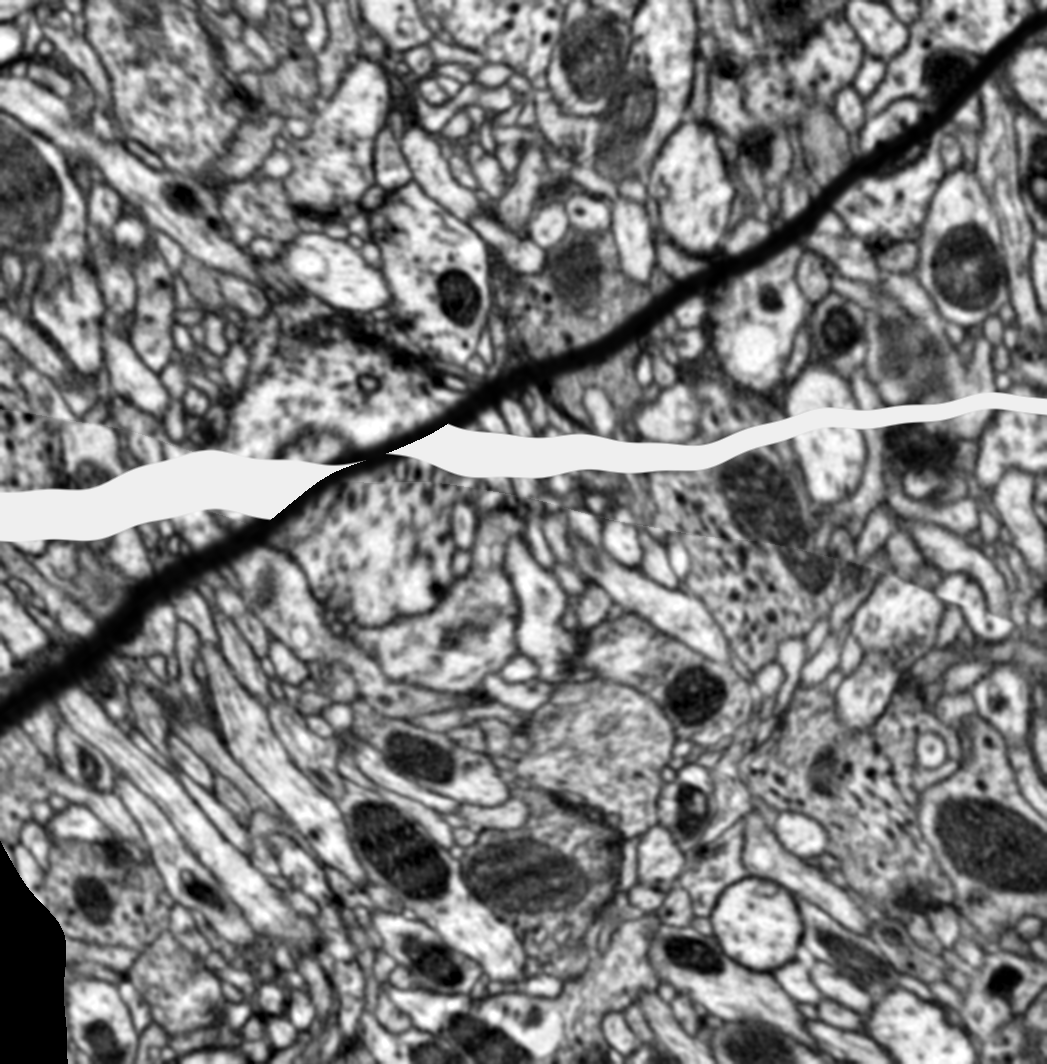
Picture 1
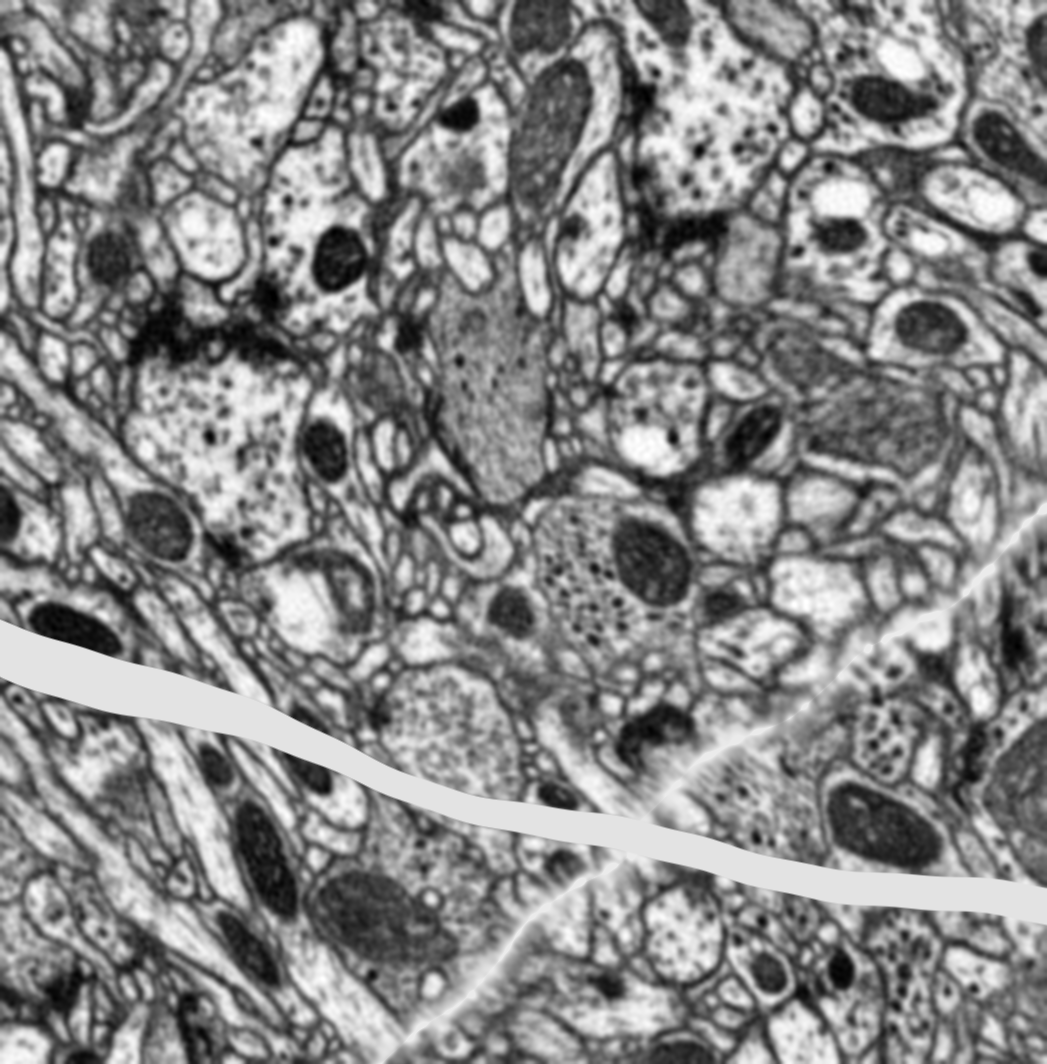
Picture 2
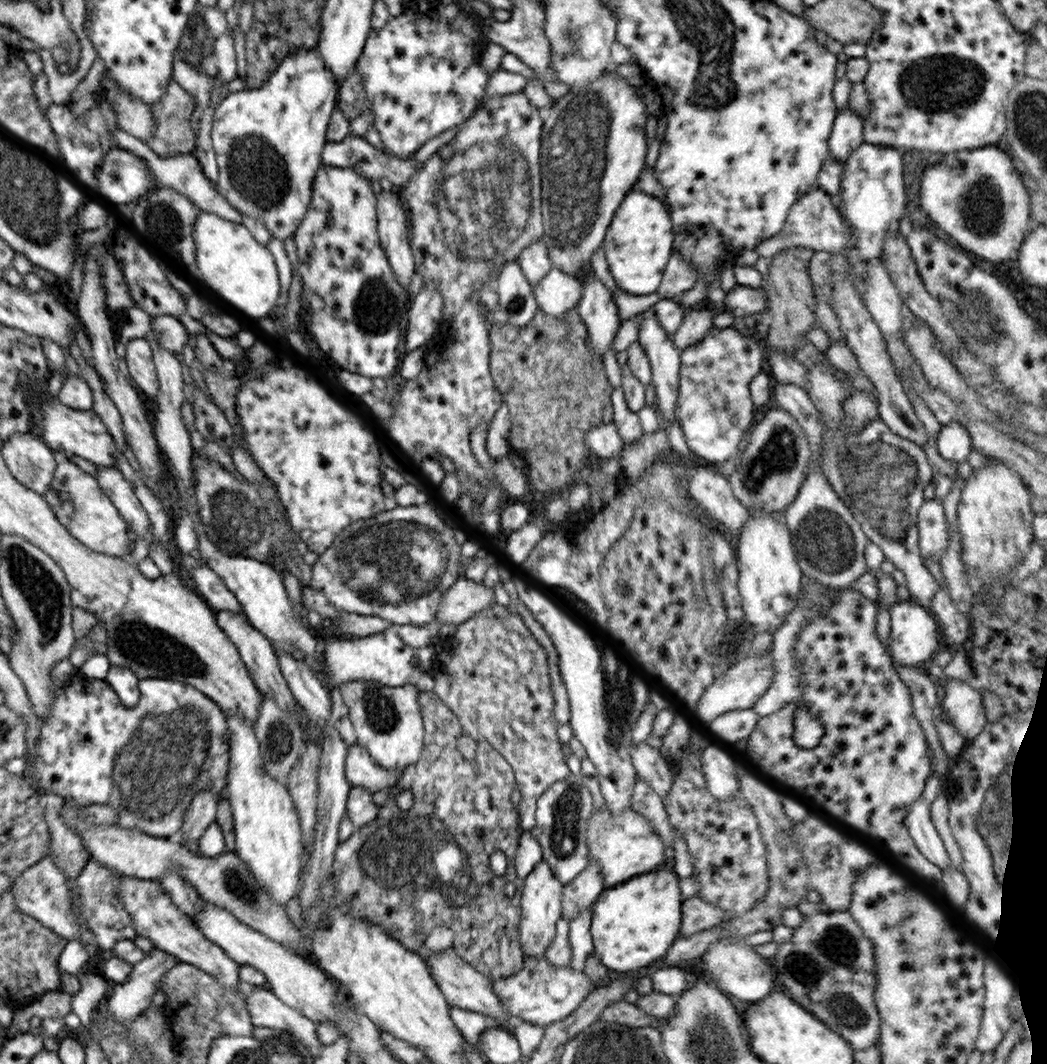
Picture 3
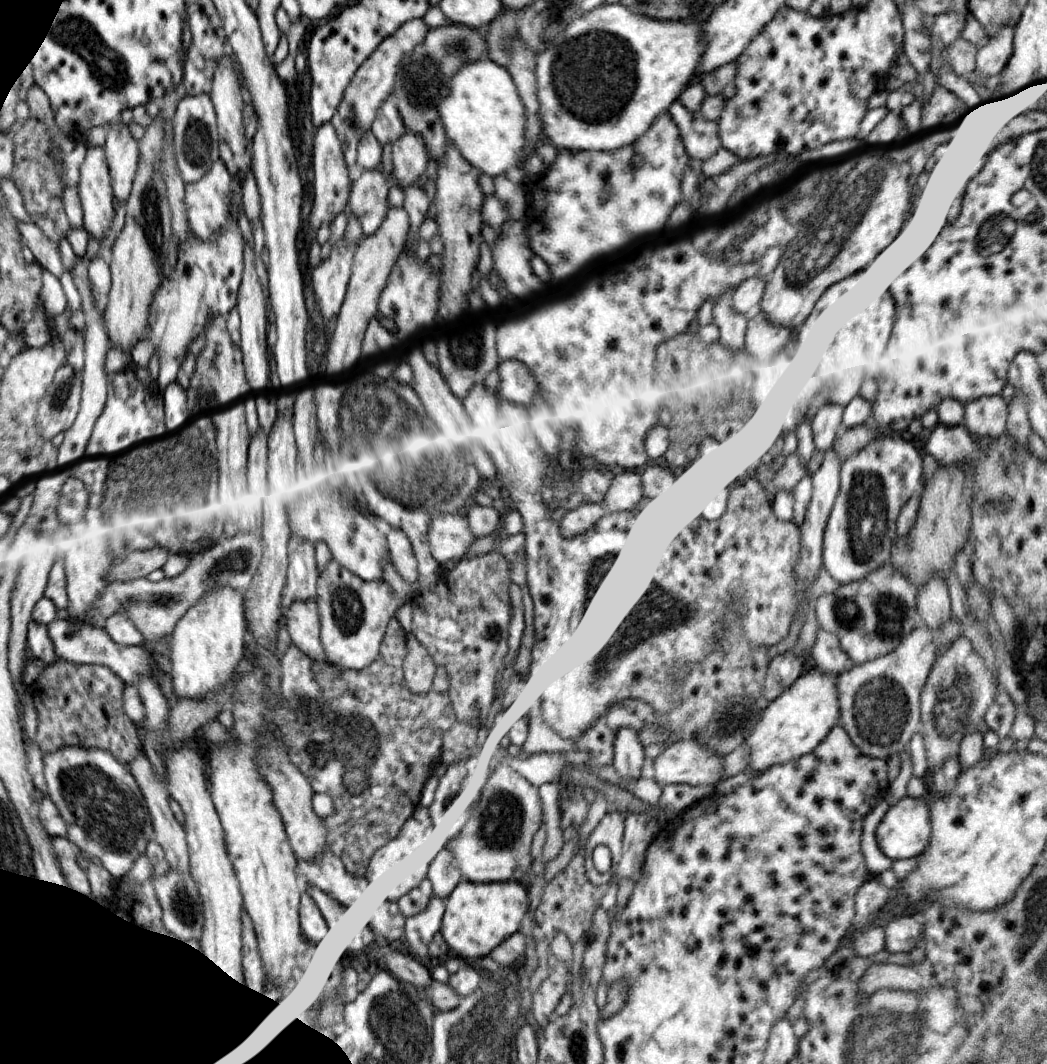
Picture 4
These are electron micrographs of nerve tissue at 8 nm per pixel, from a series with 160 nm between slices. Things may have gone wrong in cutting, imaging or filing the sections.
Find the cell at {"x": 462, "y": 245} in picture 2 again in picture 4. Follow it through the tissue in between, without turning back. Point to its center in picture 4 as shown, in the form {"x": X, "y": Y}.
{"x": 763, "y": 340}

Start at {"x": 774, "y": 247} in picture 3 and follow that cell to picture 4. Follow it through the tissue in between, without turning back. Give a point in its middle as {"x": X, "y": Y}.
{"x": 1023, "y": 375}

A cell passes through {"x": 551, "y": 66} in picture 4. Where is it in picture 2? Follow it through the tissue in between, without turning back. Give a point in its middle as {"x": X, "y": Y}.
{"x": 239, "y": 123}

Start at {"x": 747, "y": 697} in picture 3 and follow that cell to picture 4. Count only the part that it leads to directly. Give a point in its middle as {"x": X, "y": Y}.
{"x": 686, "y": 761}

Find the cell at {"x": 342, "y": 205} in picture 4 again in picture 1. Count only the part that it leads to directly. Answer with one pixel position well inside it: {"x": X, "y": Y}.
{"x": 128, "y": 375}

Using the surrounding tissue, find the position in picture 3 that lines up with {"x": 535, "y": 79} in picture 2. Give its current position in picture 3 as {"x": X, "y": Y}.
{"x": 559, "y": 99}

